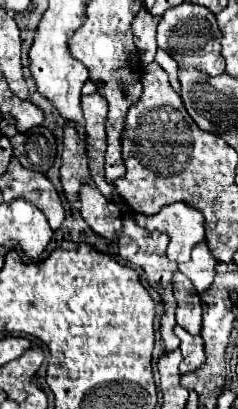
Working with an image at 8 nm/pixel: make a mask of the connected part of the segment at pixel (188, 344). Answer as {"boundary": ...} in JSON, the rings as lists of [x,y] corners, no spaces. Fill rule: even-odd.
{"boundary":[[[176,326],[174,328],[176,336],[180,338],[180,350],[184,354],[184,362],[180,364],[180,372],[194,372],[194,368],[200,368],[206,362],[206,354],[204,354],[204,344],[202,344],[202,336],[192,336],[188,334],[184,328]]]}

